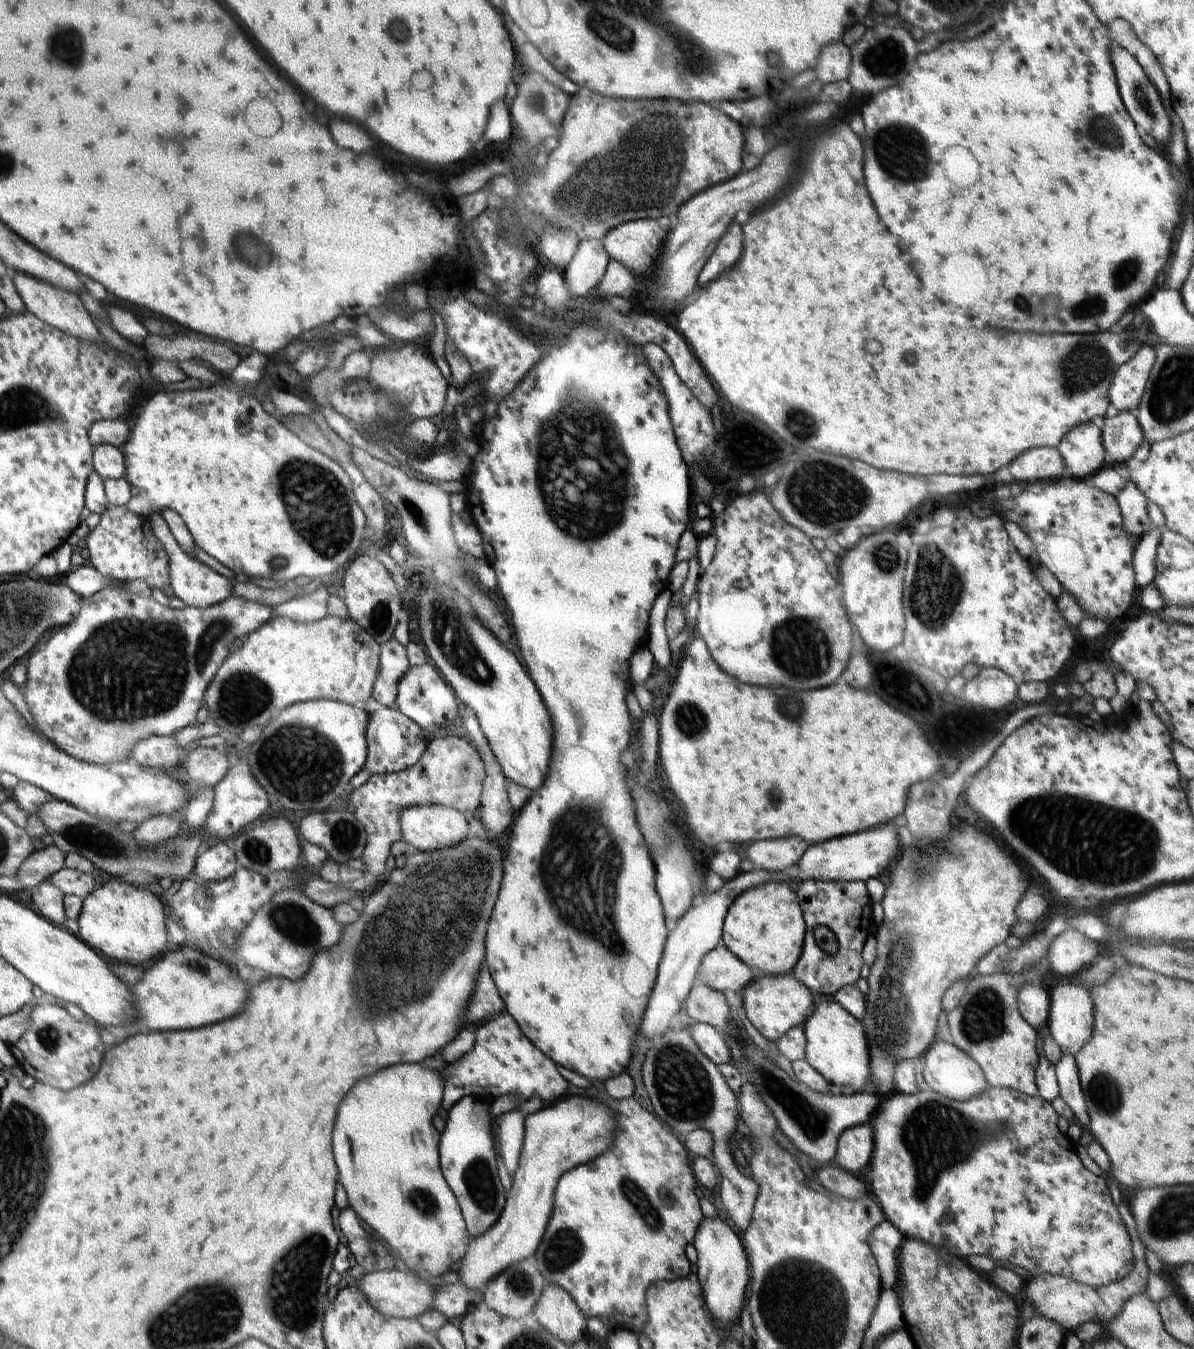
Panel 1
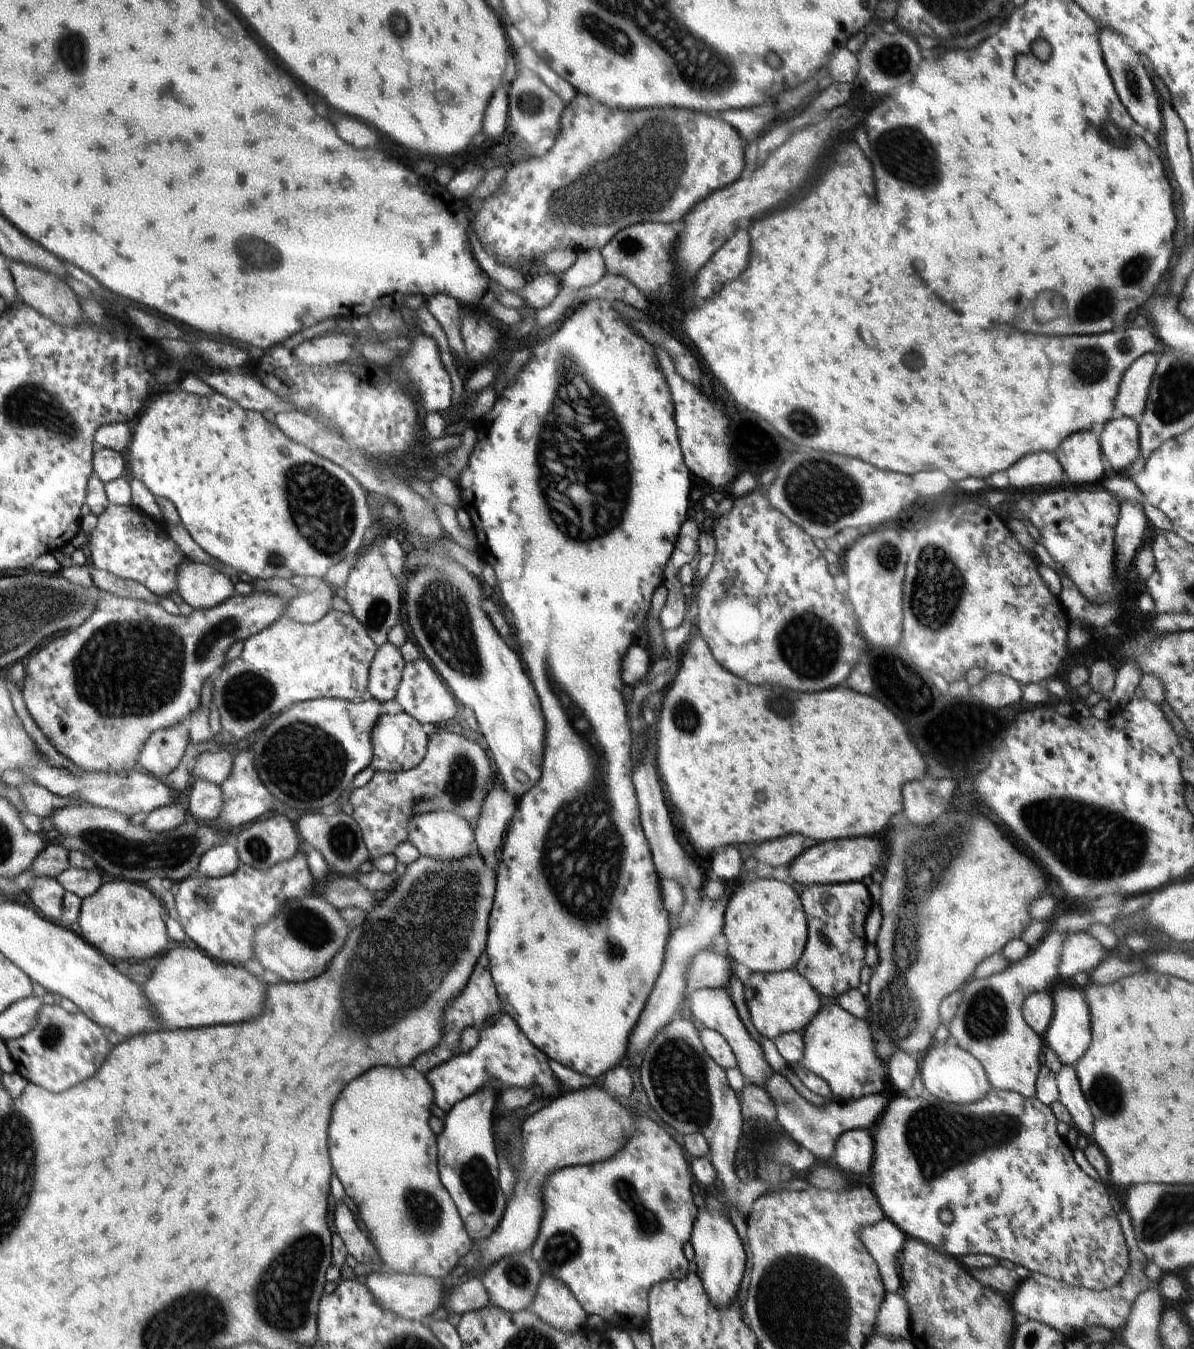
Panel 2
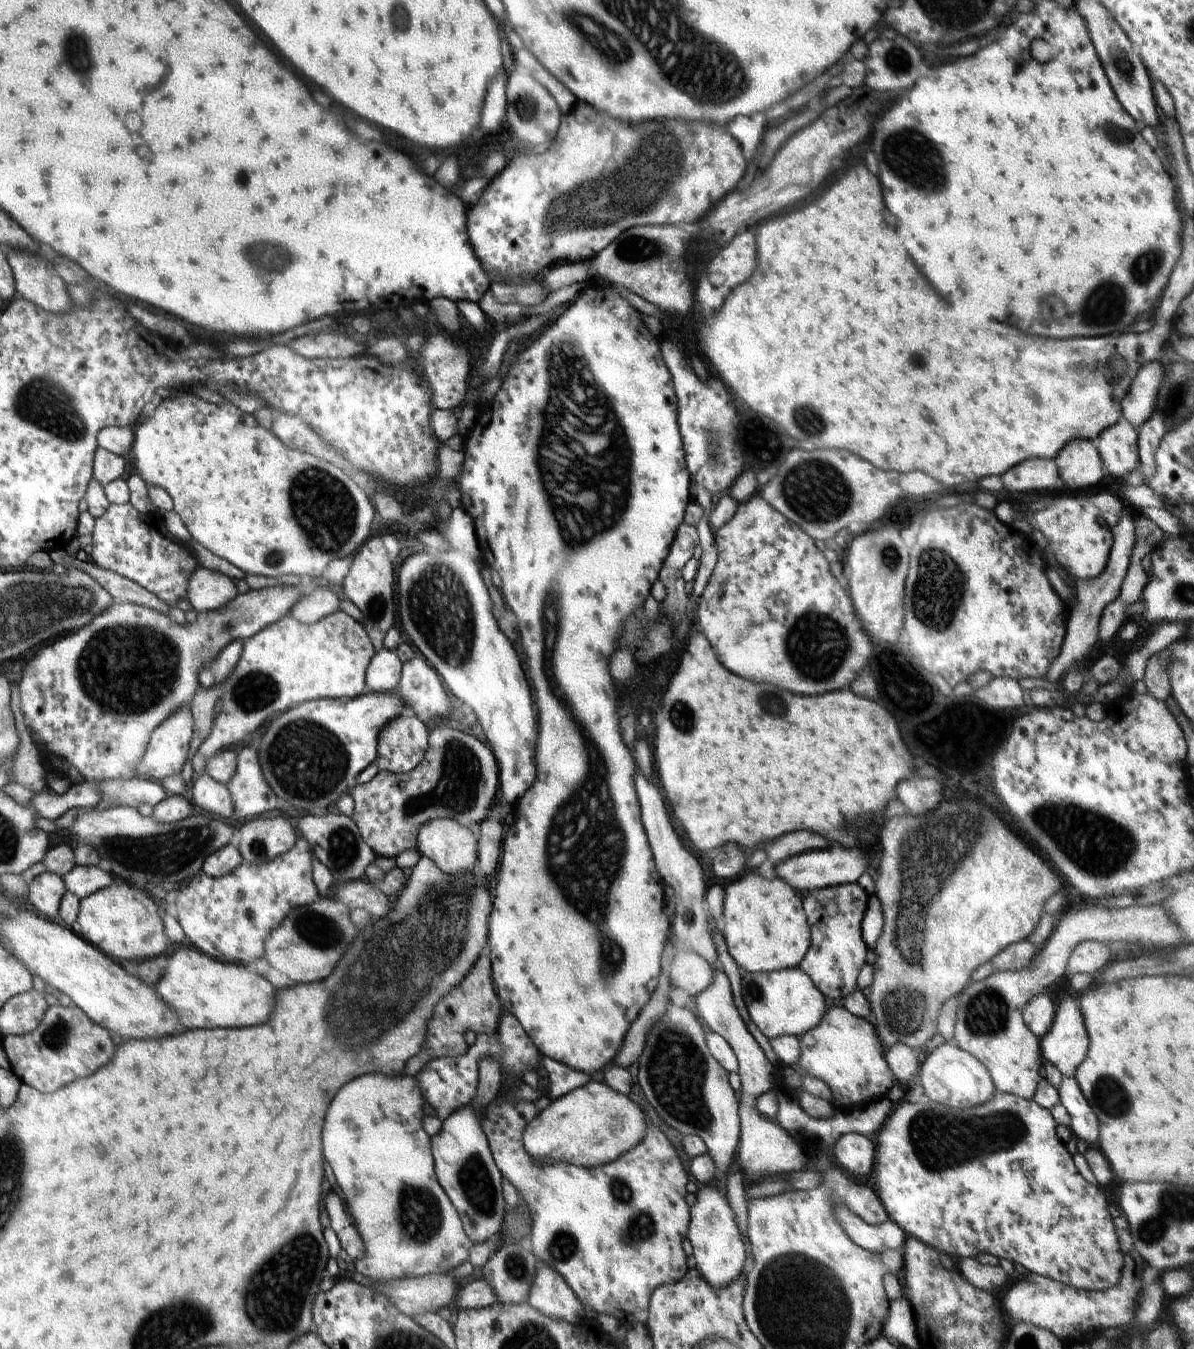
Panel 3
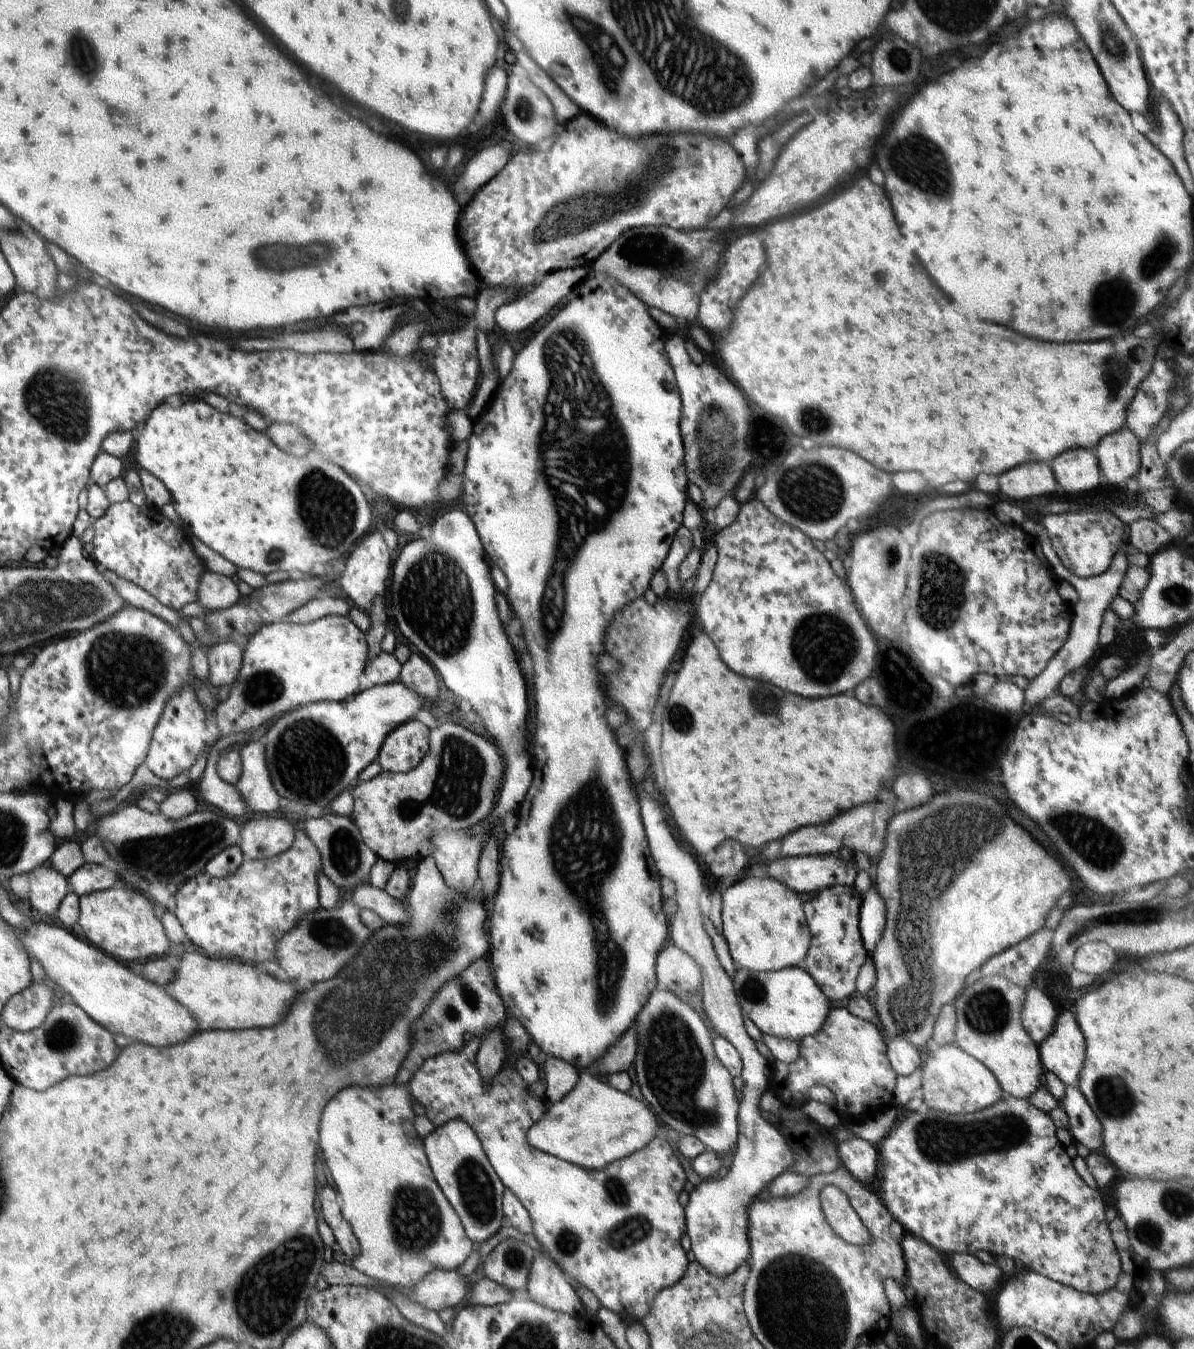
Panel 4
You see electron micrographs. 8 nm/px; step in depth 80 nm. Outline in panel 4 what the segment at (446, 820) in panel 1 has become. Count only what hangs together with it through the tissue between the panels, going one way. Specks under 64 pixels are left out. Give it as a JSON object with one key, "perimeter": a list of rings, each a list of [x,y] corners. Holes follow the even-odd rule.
{"perimeter":[[[445,830],[439,831],[431,837],[431,854],[434,857],[436,866],[448,888],[455,890],[461,895],[466,895],[468,890],[474,886],[479,877],[478,865],[483,846],[480,845],[480,838],[474,838],[465,831]]]}

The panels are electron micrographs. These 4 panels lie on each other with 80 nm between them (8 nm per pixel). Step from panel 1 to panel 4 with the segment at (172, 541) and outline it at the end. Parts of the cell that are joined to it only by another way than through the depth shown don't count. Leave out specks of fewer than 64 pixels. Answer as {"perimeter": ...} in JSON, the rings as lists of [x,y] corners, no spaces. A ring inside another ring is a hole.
{"perimeter":[[[205,570],[197,591],[197,602],[204,608],[212,612],[227,609],[240,597],[238,587],[230,577]]]}

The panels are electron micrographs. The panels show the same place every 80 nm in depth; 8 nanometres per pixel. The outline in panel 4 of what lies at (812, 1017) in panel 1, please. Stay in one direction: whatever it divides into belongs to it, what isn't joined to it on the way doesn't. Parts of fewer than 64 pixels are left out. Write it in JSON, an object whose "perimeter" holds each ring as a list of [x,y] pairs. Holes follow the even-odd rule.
{"perimeter":[[[832,1009],[822,1028],[814,1036],[807,1036],[799,1042],[799,1056],[799,1059],[790,1065],[777,1061],[770,1065],[773,1069],[773,1076],[769,1089],[784,1105],[796,1108],[800,1104],[804,1104],[804,1100],[801,1101],[801,1098],[807,1099],[808,1091],[814,1085],[823,1085],[834,1093],[837,1102],[834,1109],[846,1122],[871,1119],[878,1112],[882,1112],[882,1108],[892,1105],[898,1074],[888,1060],[887,1044],[875,1025],[850,1014],[848,1009]]]}

